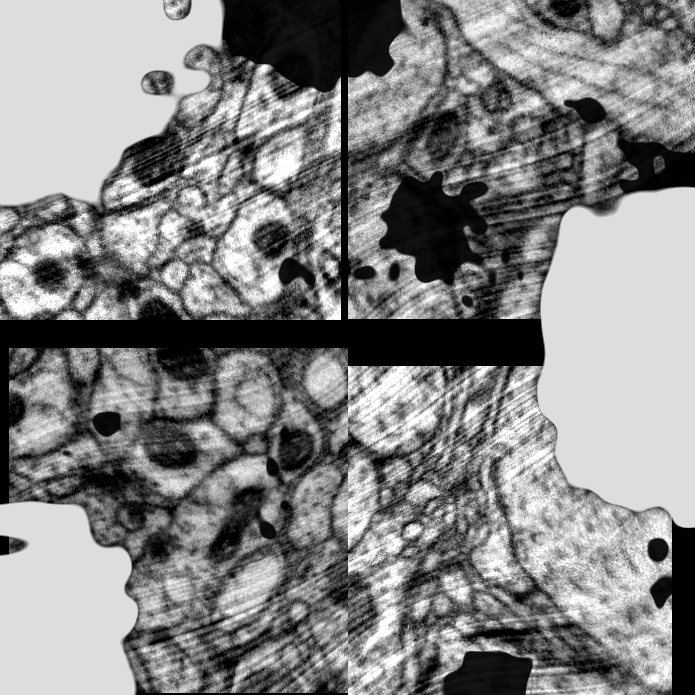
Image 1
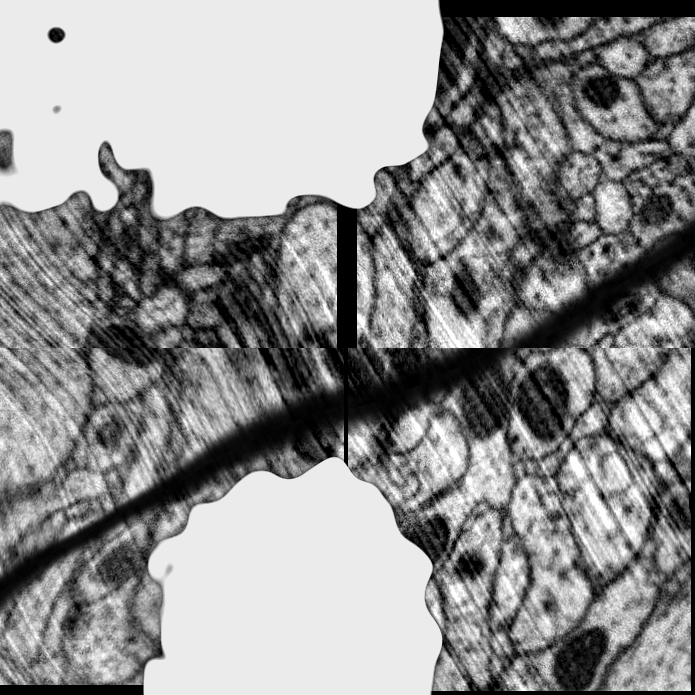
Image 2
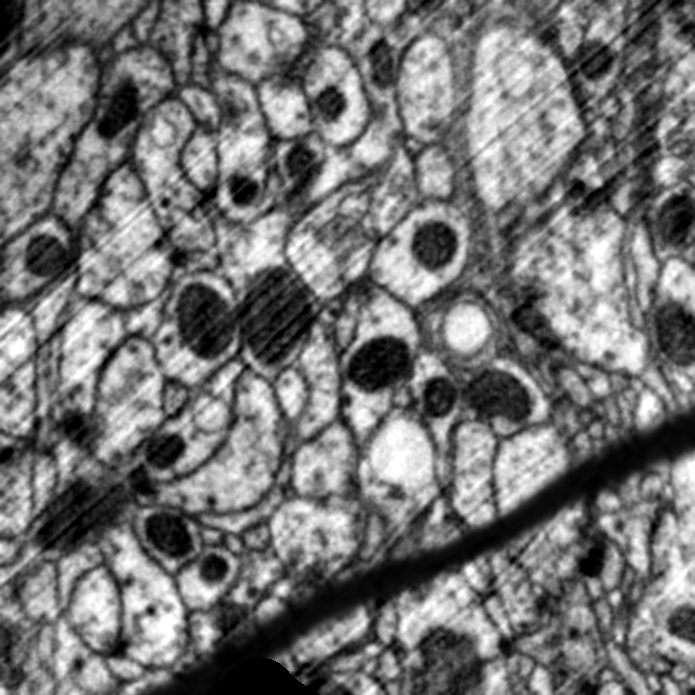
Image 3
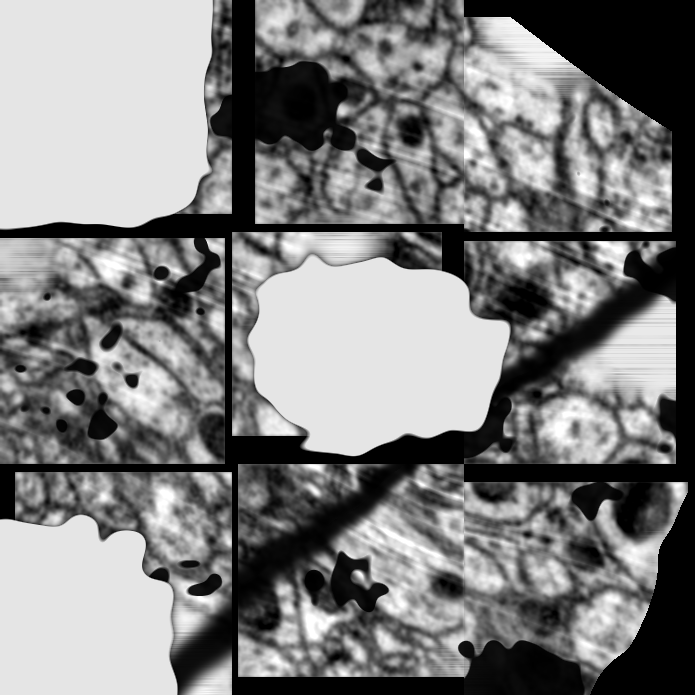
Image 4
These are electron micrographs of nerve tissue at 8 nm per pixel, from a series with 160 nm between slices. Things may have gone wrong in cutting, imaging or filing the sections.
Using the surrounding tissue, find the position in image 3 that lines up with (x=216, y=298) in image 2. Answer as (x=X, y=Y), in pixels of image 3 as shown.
(x=620, y=421)

